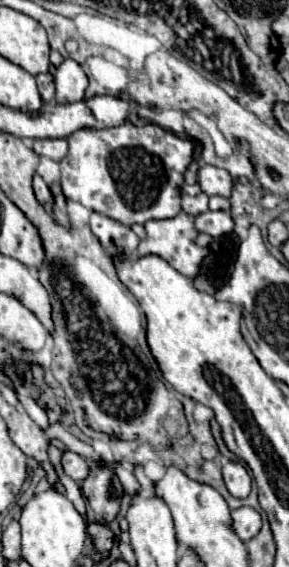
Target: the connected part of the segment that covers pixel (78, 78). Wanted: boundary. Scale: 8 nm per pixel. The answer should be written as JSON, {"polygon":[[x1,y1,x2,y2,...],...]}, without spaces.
{"polygon":[[66,58,54,74,56,82,56,102,78,102,84,98,84,90,88,86,88,78,82,70,82,66,76,60]]}

